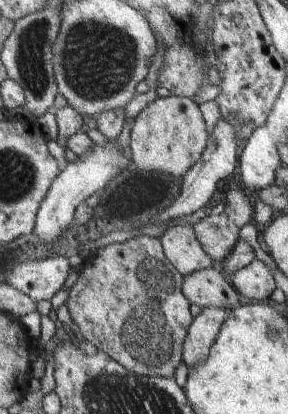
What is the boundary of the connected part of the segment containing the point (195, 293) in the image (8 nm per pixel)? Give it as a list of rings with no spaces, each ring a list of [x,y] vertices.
[[[212,266],[185,276],[183,293],[192,304],[198,305],[202,310],[208,307],[235,308],[237,306],[238,291],[220,271],[221,267]]]

